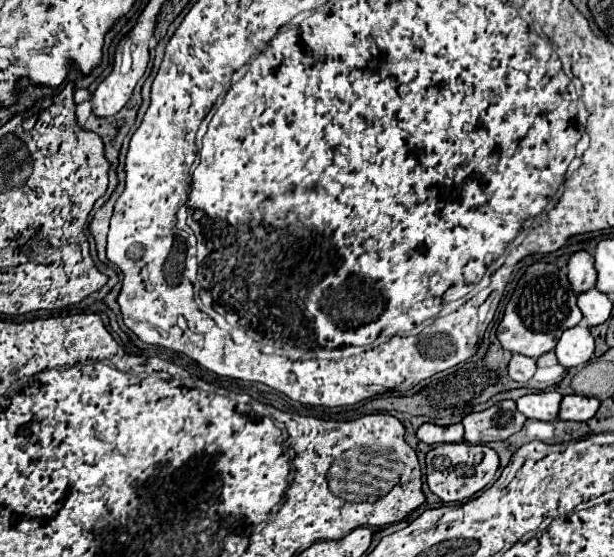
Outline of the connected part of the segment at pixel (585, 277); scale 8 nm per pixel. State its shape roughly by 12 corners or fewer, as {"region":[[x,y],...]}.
{"region":[[575,252],[569,258],[569,282],[577,294],[595,286],[593,256]]}

